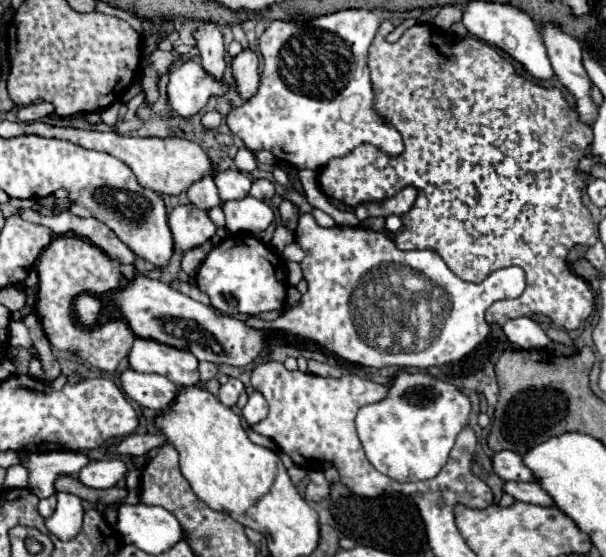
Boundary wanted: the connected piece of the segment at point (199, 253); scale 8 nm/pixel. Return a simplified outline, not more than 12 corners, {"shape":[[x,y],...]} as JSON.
{"shape":[[206,244],[186,250],[182,270],[194,276],[204,258]]}

